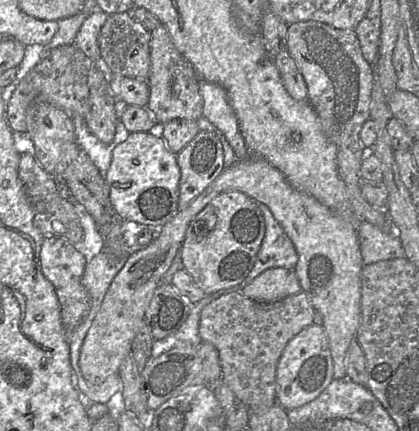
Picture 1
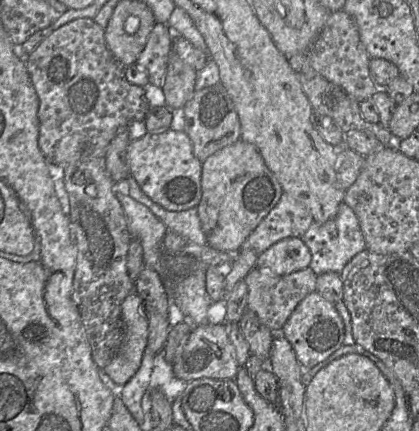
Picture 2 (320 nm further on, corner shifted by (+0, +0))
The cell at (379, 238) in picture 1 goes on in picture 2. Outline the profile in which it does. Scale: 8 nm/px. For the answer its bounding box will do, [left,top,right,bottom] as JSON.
[302,201,366,276]

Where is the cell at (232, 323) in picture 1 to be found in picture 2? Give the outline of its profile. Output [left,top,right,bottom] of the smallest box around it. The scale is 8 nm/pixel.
[244,266,317,334]

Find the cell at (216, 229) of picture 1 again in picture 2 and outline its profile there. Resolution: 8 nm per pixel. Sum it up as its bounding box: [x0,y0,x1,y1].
[196,139,282,250]

